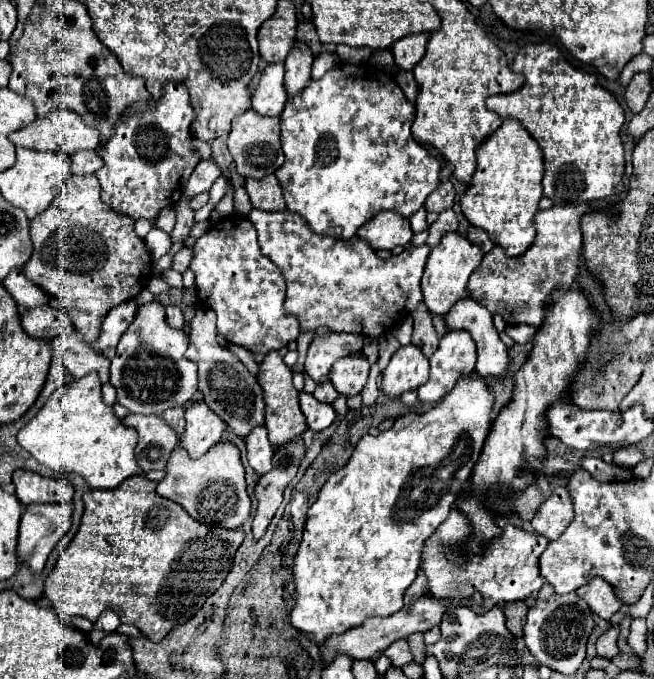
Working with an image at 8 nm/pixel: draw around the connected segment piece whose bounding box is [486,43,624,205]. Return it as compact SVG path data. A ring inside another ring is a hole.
M530 43L524 45L514 63L512 71L526 77L526 83L522 89L510 95L494 95L486 101L490 111L496 111L502 119L514 117L518 119L524 129L538 141L542 153L544 153L544 195L554 201L554 205L568 205L568 203L584 203L586 199L608 199L614 195L624 193L624 149L620 131L624 125L624 111L622 105L596 83L596 77L592 73L580 71L572 67L556 45L552 43Z

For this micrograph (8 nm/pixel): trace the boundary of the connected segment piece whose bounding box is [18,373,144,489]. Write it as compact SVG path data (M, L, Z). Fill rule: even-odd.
M88 373L56 389L38 415L18 433L18 443L38 463L54 471L82 475L92 489L116 489L124 479L144 471L134 455L138 433L126 427L114 409L102 401L100 387L98 373Z

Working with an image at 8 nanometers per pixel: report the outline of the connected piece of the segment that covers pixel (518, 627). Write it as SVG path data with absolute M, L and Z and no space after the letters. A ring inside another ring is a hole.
M514 601L514 603L506 603L502 609L504 609L508 631L514 633L516 637L522 637L522 629L524 629L524 623L526 623L528 605L524 601Z

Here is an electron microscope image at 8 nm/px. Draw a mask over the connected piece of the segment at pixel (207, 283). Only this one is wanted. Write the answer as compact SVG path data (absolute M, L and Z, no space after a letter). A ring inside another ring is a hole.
M228 215L216 221L212 229L196 241L190 269L196 275L200 303L216 311L218 333L222 333L228 343L242 345L250 353L266 355L296 341L300 333L298 319L284 311L286 281L278 267L262 255L258 233L248 217Z

